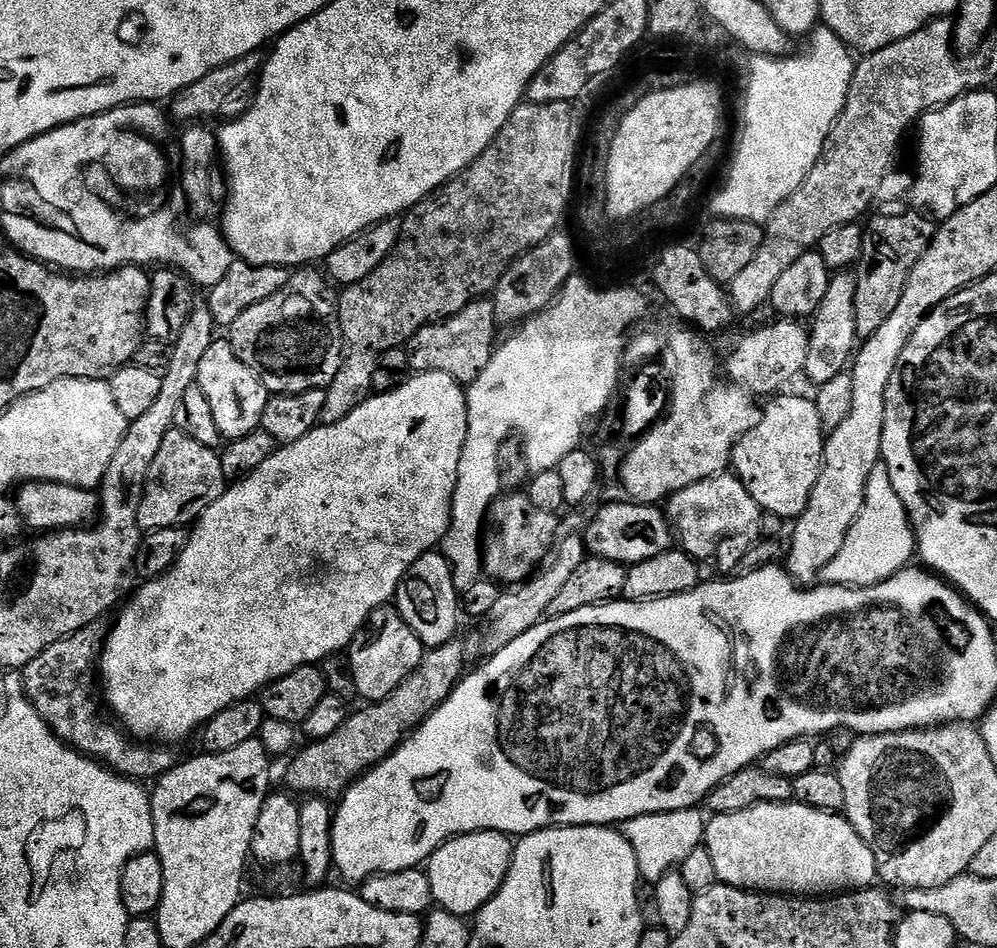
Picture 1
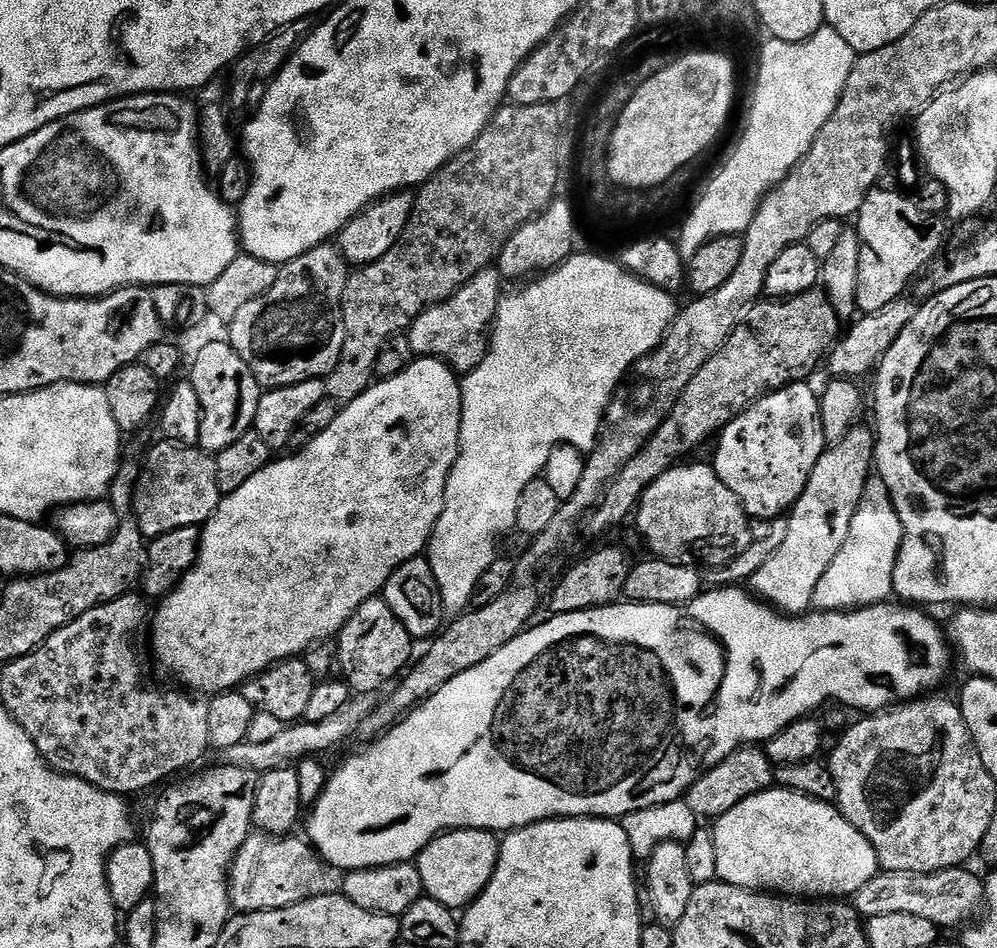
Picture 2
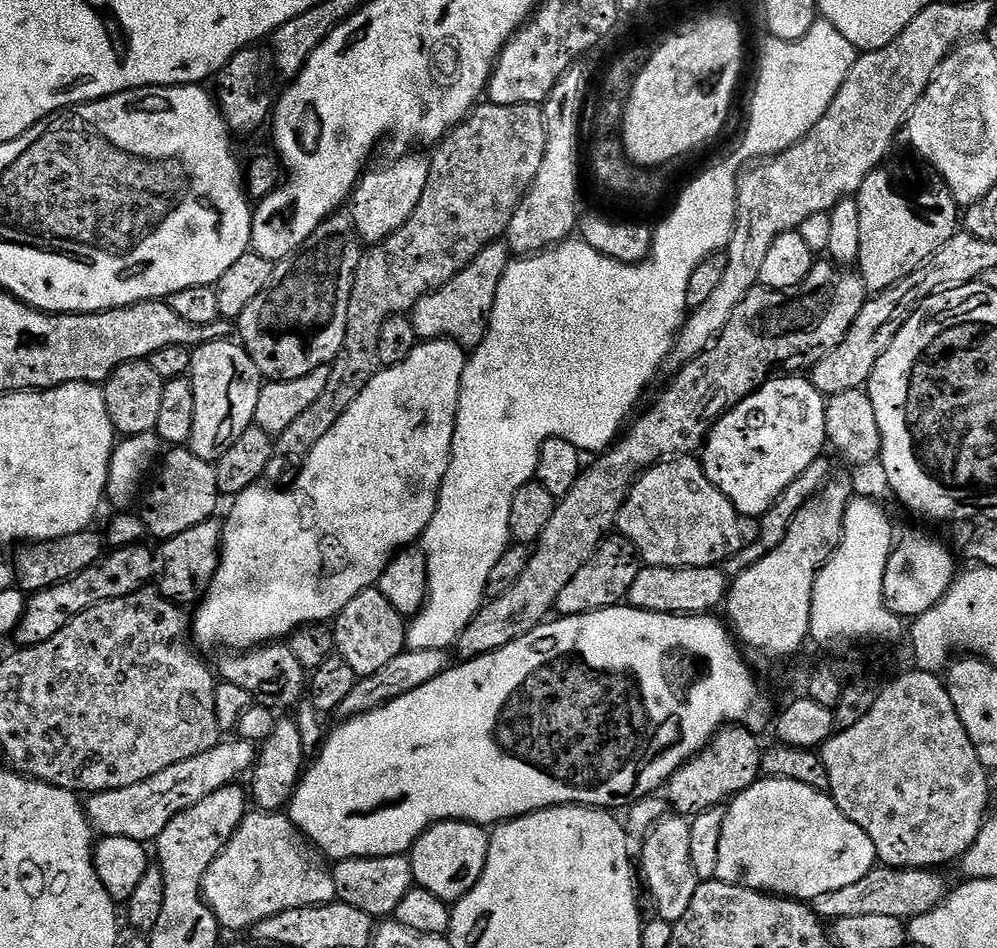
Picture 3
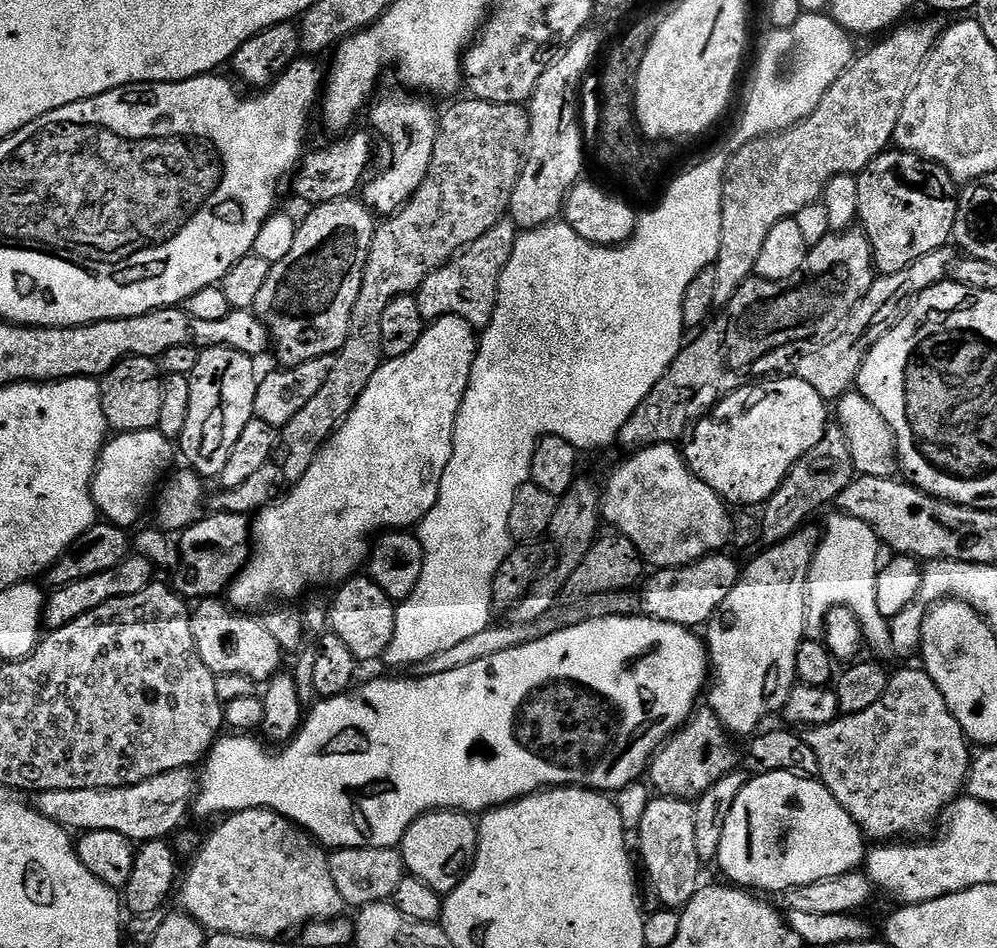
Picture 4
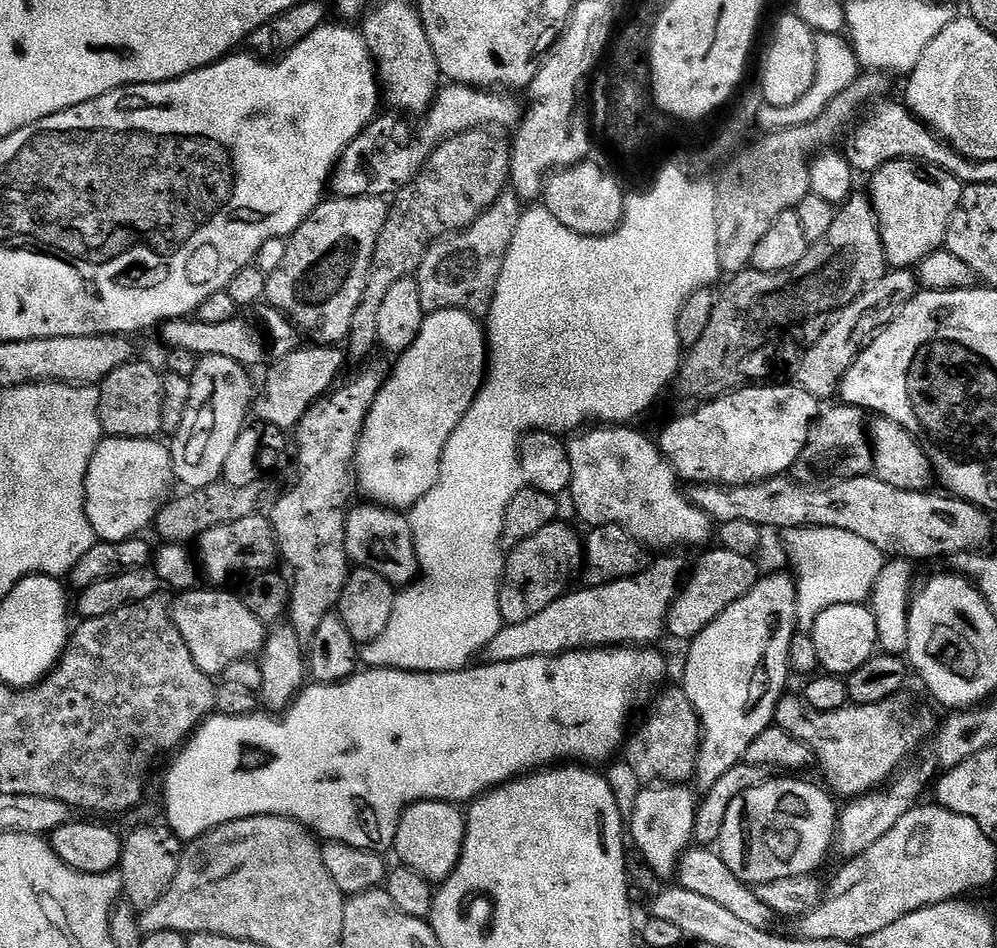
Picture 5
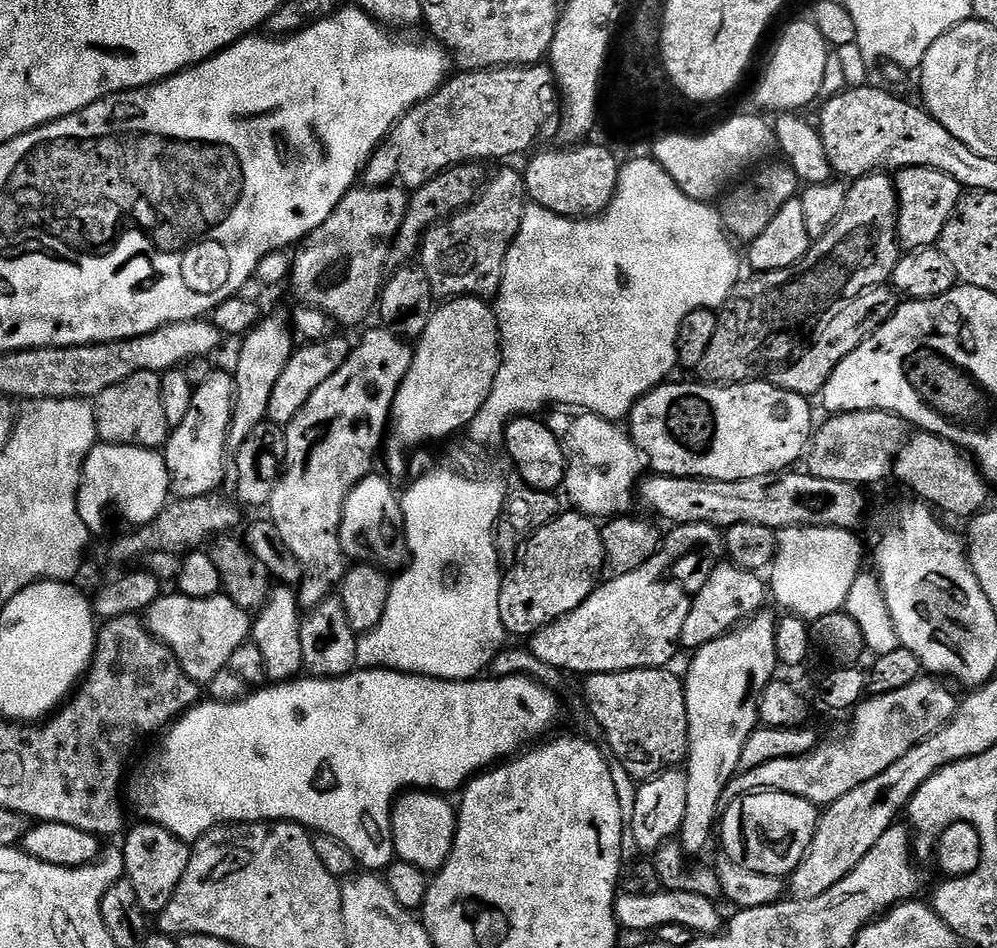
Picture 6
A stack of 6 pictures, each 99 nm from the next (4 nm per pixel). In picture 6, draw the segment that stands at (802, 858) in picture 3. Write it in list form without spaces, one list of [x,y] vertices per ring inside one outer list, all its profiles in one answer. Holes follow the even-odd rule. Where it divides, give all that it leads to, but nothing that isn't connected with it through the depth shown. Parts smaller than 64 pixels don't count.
[[[753,790],[729,803],[722,812],[718,836],[724,839],[727,859],[758,874],[785,878],[802,862],[820,820],[817,805],[794,794],[771,790]]]

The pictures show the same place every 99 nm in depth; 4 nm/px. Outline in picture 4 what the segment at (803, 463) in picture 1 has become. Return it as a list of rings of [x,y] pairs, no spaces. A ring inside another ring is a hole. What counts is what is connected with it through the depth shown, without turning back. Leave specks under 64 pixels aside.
[[[795,374],[784,376],[781,380],[768,380],[765,384],[754,385],[753,388],[745,386],[731,392],[703,420],[696,421],[691,429],[690,439],[682,448],[684,459],[692,473],[702,478],[702,482],[706,482],[706,486],[715,490],[721,500],[729,505],[763,506],[780,489],[782,482],[788,477],[788,471],[798,460],[814,450],[818,442],[822,442],[830,427],[828,416],[830,420],[829,405],[820,397],[818,390],[812,389]]]

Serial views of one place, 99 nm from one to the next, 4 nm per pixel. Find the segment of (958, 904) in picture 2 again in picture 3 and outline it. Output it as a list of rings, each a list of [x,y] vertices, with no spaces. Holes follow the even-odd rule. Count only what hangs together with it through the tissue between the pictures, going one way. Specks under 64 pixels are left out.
[[[877,866],[866,878],[854,882],[842,890],[833,890],[830,894],[818,894],[818,898],[810,901],[810,907],[825,922],[838,918],[884,916],[898,918],[905,922],[915,916],[934,910],[943,902],[946,895],[941,873],[927,868],[890,868]]]

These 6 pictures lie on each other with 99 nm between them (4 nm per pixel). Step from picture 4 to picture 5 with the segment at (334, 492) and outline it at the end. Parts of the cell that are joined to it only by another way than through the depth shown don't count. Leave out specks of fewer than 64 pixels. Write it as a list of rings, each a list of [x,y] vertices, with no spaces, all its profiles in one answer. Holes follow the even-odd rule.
[[[462,310],[429,312],[414,346],[399,353],[397,360],[396,373],[385,379],[364,423],[356,447],[354,480],[365,501],[410,510],[438,482],[446,442],[486,383],[485,325]]]

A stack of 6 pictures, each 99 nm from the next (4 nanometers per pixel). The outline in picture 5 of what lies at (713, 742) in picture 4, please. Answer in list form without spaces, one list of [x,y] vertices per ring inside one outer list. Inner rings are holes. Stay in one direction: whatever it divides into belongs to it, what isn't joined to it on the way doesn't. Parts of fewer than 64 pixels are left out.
[[[683,687],[667,688],[659,693],[661,696],[656,704],[656,712],[650,713],[648,721],[626,740],[626,761],[644,784],[654,784],[658,781],[686,784],[695,777],[696,758],[702,739],[700,716],[694,710]]]

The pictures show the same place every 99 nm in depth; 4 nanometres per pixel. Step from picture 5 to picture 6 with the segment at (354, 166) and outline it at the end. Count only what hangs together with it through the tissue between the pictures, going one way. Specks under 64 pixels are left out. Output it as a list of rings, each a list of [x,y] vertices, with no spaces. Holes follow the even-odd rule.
[[[541,62],[539,64],[513,64],[507,68],[478,68],[475,70],[460,70],[455,74],[449,75],[448,79],[444,81],[442,87],[434,93],[430,98],[426,98],[425,100],[421,100],[419,104],[414,105],[406,114],[397,122],[397,124],[392,127],[391,130],[388,131],[388,136],[385,137],[383,141],[379,145],[377,145],[376,149],[372,152],[372,155],[369,156],[367,163],[364,165],[362,169],[362,180],[365,185],[369,188],[387,188],[389,186],[403,186],[408,190],[415,190],[417,188],[422,187],[426,182],[430,182],[434,179],[438,174],[442,174],[447,168],[456,168],[460,164],[467,164],[469,162],[485,162],[484,160],[500,160],[496,162],[504,162],[507,156],[516,156],[519,152],[524,152],[528,147],[531,146],[532,143],[535,142],[536,139],[540,136],[540,131],[543,130],[544,127],[547,126],[548,123],[555,121],[558,116],[558,93],[556,90],[556,80],[552,77],[552,69],[549,67],[547,63]]]

